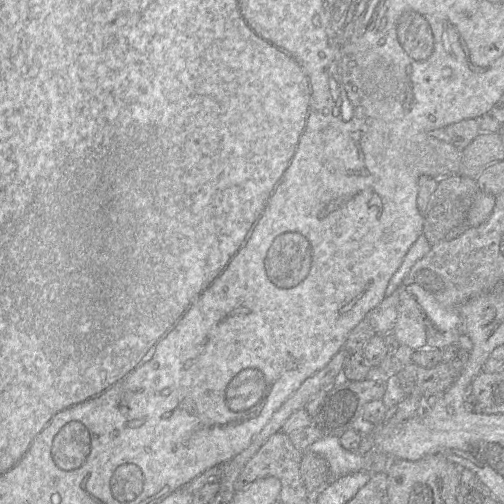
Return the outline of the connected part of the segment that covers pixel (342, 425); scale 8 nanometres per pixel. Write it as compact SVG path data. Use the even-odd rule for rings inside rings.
M340 378L329 387L325 387L325 396L319 409L311 418L312 425L320 430L322 437L341 437L346 431L356 429L362 416L364 406L375 400L381 400L386 391L384 379L346 380Z

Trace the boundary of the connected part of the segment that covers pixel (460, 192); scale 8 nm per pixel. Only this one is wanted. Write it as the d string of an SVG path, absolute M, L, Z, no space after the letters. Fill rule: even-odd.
M455 174L438 179L423 213L423 234L431 245L444 240L452 229L467 222L477 193L476 178Z

